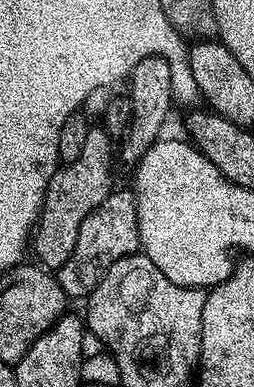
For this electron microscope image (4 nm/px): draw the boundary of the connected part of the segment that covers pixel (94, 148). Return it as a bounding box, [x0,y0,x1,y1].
[34,125,113,269]

